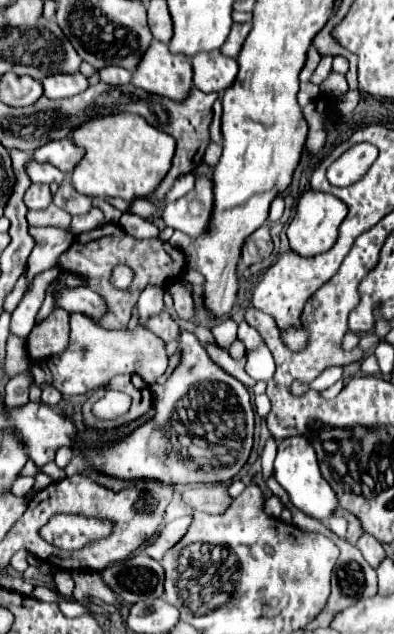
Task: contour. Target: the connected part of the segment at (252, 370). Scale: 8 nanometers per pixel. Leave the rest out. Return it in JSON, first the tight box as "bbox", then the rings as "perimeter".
{"bbox":[239,321,275,381],"perimeter":[[[241,321],[239,323],[239,339],[243,339],[243,343],[249,351],[245,371],[255,381],[269,381],[273,377],[275,363],[273,363],[273,357],[271,357],[269,349],[265,347],[265,343],[261,343],[261,335],[249,323]]]}

